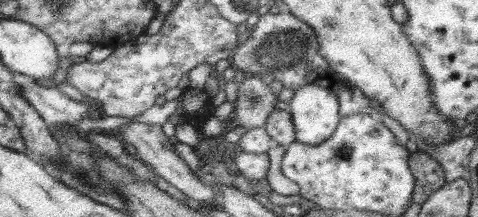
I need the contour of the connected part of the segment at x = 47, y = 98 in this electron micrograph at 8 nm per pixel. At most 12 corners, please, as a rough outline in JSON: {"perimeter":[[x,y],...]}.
{"perimeter":[[20,86],[48,127],[78,124],[90,108],[58,87]]}

